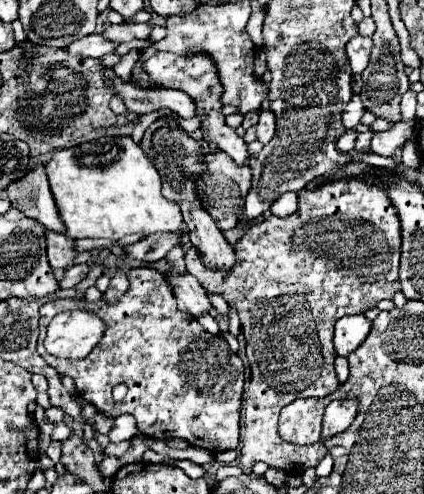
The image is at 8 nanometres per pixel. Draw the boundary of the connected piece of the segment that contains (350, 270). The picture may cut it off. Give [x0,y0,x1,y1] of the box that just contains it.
[185,178,401,474]

